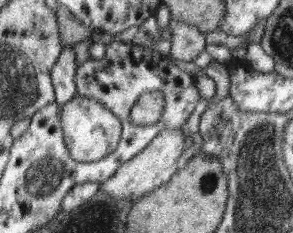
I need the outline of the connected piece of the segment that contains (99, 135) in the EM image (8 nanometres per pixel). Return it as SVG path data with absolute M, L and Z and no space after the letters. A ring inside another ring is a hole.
M76 95L62 106L61 123L66 146L77 162L99 162L113 153L121 142L121 119L100 100L96 101L88 96Z

